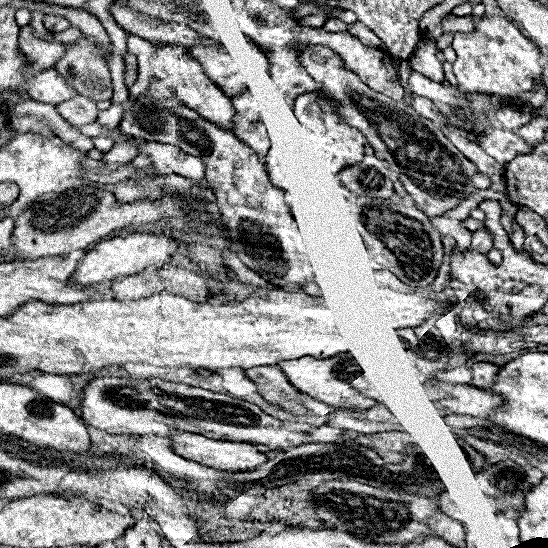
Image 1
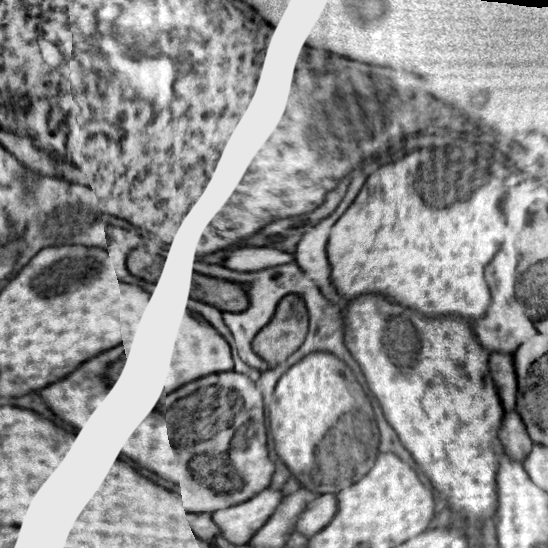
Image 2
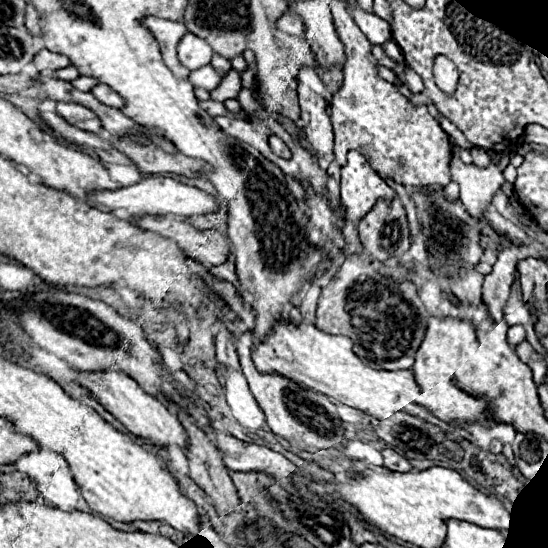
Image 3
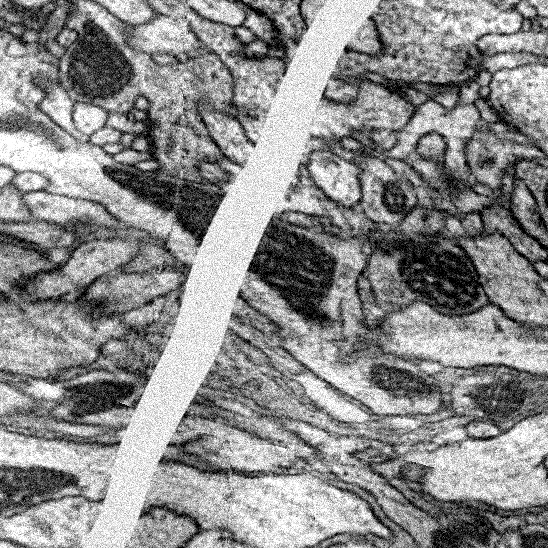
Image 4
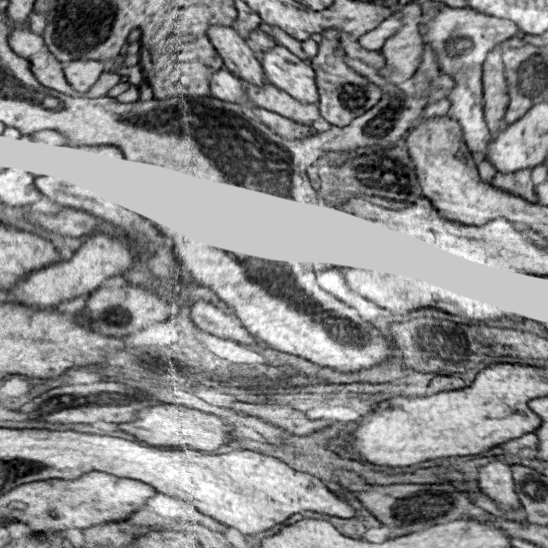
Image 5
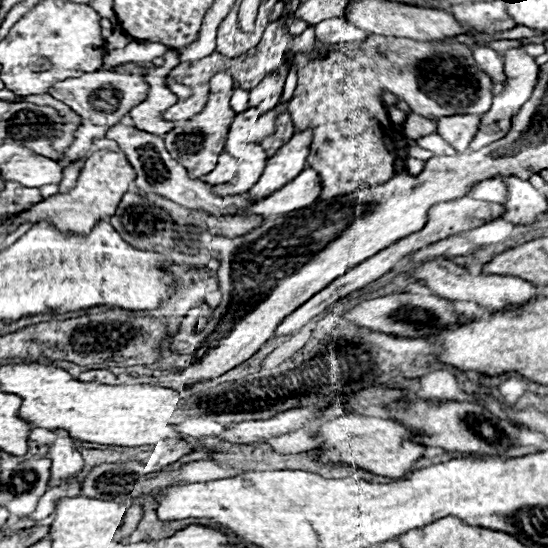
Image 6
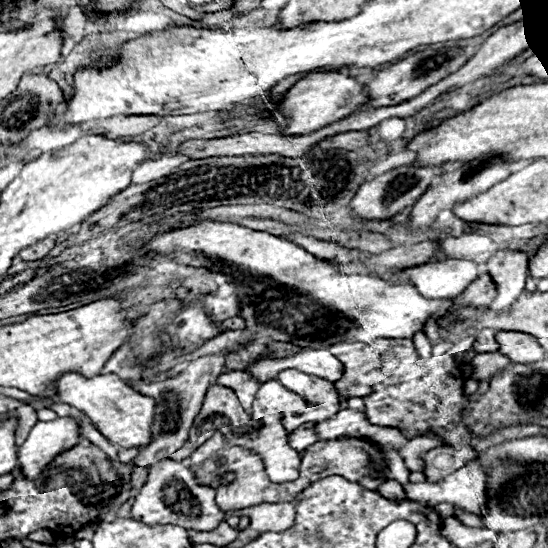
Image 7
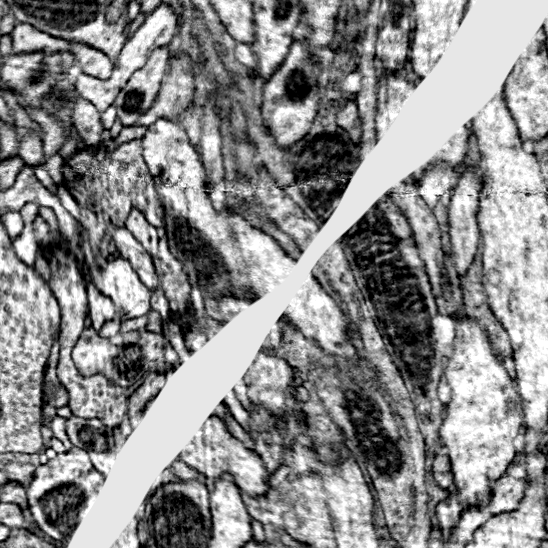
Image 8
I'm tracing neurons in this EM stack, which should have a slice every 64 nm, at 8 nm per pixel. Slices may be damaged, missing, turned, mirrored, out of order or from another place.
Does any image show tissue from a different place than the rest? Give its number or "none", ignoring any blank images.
2

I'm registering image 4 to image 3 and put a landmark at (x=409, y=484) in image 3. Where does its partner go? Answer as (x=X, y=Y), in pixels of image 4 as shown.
(x=502, y=446)

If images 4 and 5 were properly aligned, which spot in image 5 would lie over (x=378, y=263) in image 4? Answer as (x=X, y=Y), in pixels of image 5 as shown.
(x=327, y=157)

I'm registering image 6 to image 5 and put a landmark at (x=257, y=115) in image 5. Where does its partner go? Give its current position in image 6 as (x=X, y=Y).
(x=269, y=214)

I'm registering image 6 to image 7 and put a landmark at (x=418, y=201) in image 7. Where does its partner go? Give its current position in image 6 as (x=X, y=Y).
(x=449, y=296)

